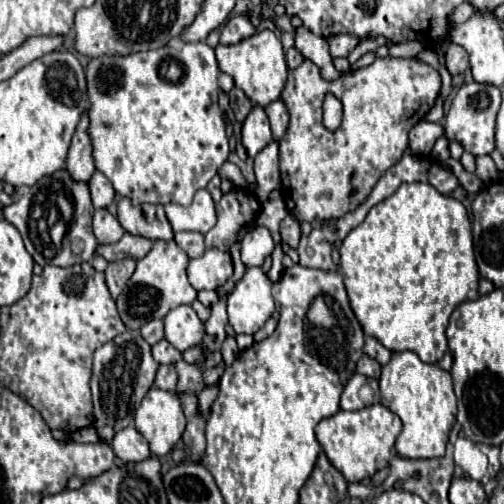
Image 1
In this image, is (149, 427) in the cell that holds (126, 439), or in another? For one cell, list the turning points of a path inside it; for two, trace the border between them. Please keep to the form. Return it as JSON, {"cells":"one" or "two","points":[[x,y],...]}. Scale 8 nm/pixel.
{"cells":"two","points":[[134,425],[134,427],[141,433],[141,436],[143,436],[143,438],[147,440],[149,448],[151,449],[151,454],[153,456]]}

